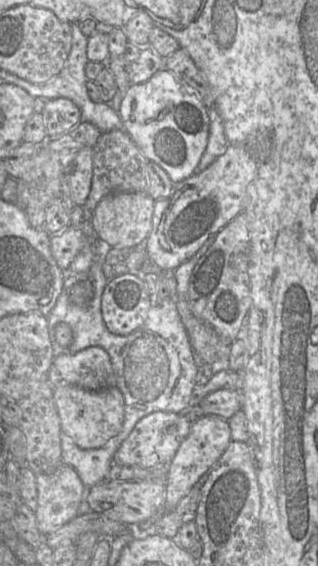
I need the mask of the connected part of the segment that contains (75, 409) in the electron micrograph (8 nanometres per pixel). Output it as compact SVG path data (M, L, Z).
M60 385L54 388L53 398L62 432L82 449L100 448L121 431L125 404L124 397L116 386L88 390L73 385Z

